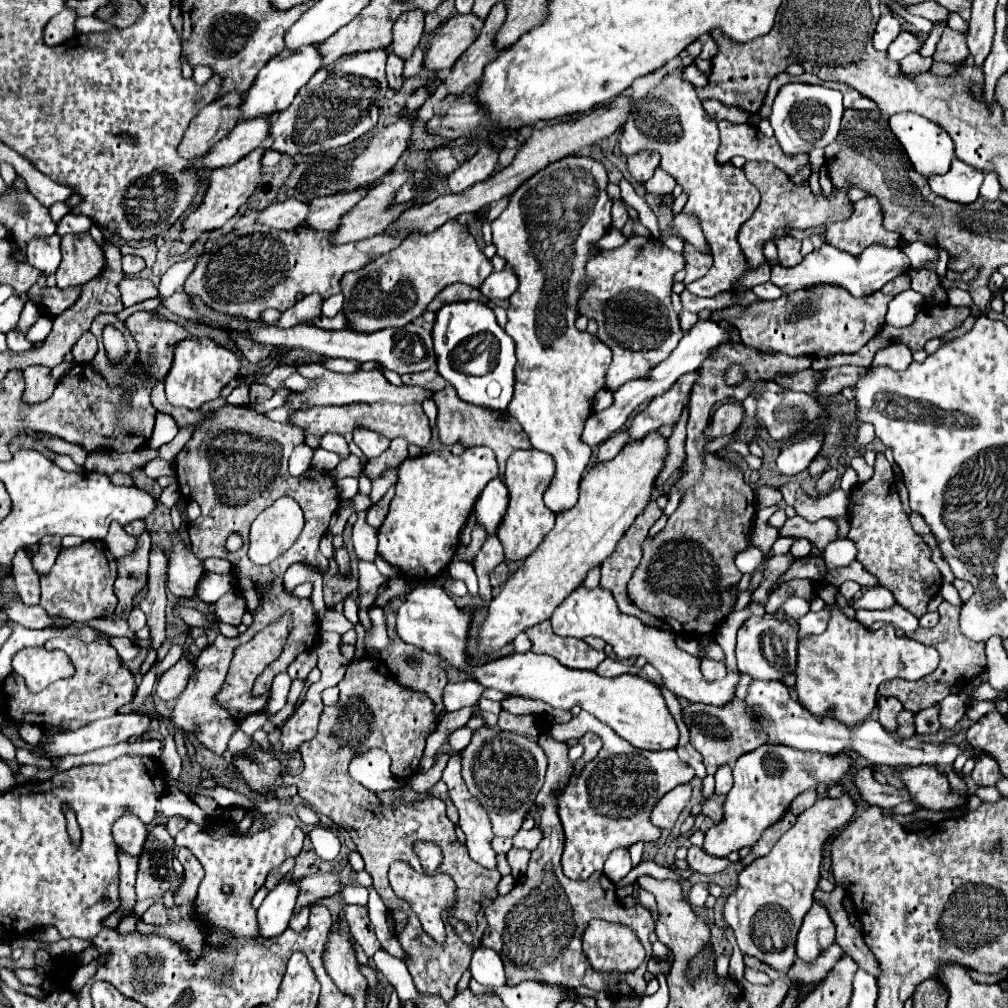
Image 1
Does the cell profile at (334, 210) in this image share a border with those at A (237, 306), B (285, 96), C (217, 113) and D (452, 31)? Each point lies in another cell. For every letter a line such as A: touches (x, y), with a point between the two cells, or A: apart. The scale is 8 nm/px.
A: touches (317, 228)
B: apart
C: apart
D: apart

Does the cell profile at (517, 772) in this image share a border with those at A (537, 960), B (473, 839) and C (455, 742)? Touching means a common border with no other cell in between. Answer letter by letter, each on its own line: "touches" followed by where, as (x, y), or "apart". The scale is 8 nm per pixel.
A: touches (545, 772)
B: touches (475, 796)
C: touches (469, 741)

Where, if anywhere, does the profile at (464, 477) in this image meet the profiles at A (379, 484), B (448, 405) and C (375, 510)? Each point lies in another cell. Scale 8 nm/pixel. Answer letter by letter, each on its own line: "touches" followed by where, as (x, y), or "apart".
A: touches (396, 476)
B: touches (493, 453)
C: touches (388, 507)

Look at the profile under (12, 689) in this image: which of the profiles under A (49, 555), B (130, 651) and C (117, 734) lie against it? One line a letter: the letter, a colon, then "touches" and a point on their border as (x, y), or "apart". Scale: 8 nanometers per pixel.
A: apart
B: touches (116, 649)
C: touches (87, 724)

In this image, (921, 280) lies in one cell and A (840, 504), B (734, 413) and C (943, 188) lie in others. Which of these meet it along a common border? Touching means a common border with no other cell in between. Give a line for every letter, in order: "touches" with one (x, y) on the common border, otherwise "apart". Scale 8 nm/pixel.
A: apart
B: apart
C: apart

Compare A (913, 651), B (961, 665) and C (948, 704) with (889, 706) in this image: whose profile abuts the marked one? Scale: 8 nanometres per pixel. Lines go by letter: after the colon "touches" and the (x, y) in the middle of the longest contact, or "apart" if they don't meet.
A: touches (876, 705)
B: touches (896, 698)
C: apart

